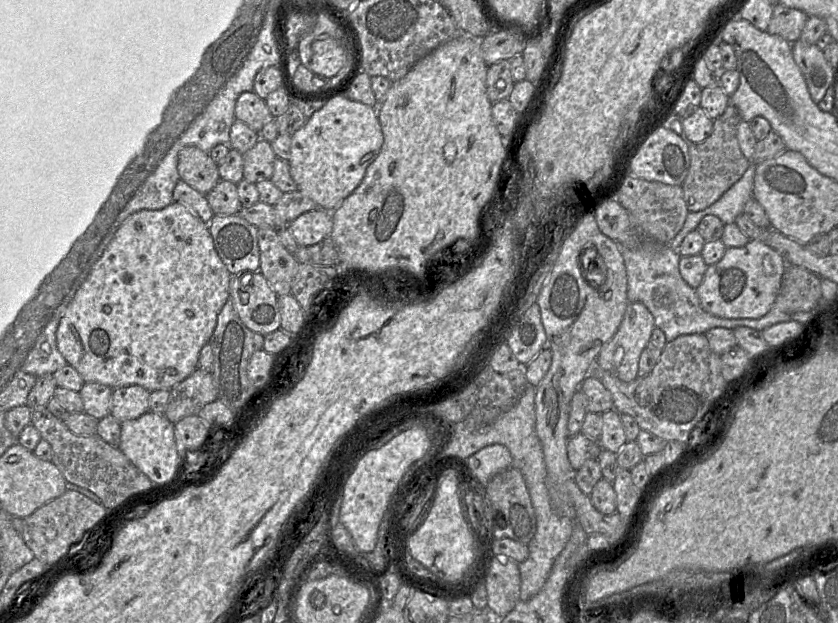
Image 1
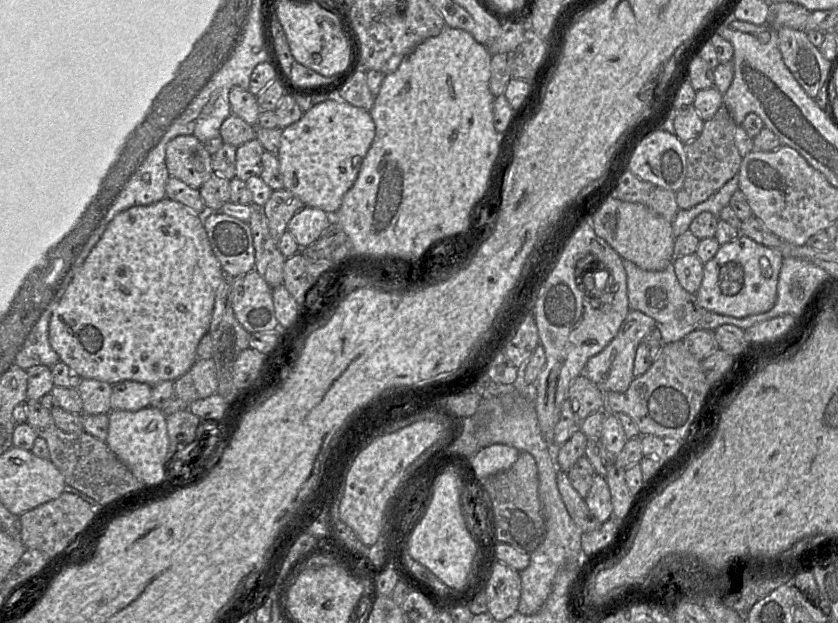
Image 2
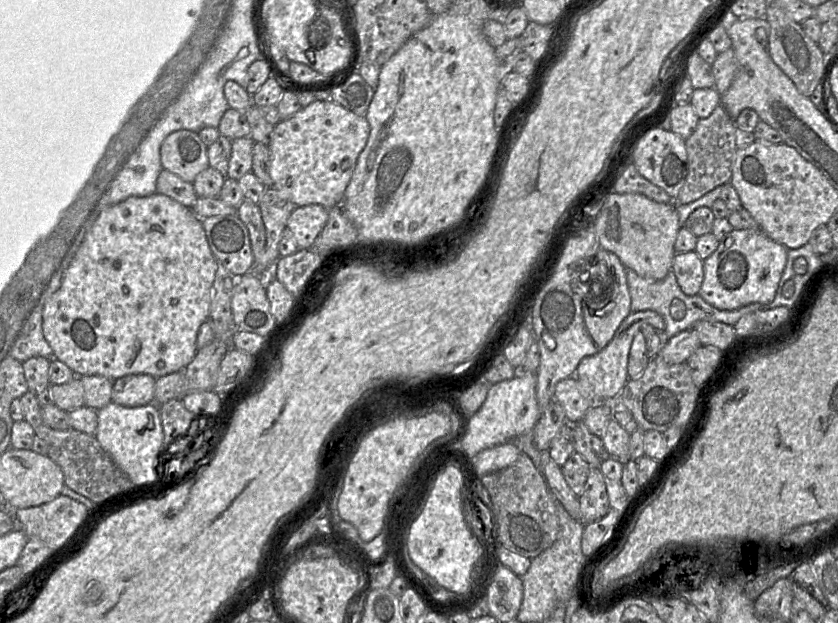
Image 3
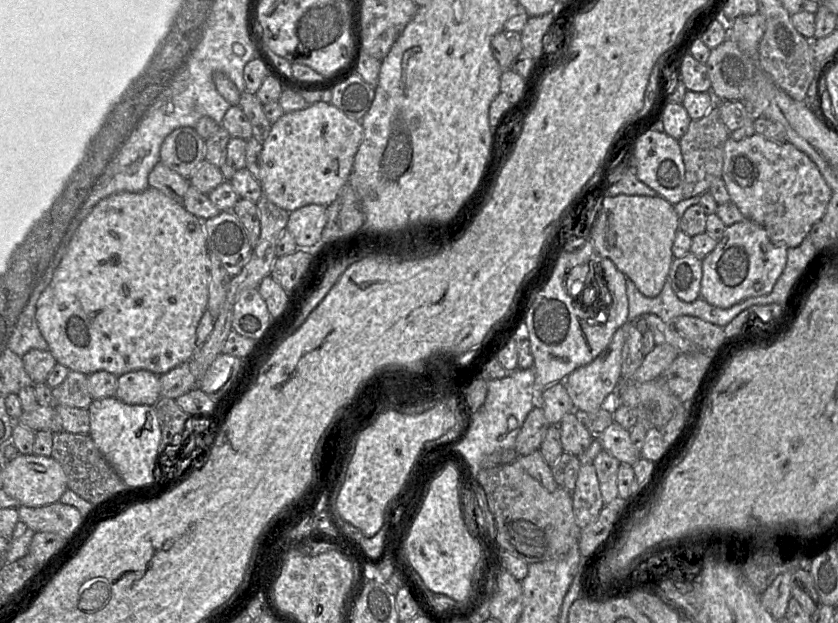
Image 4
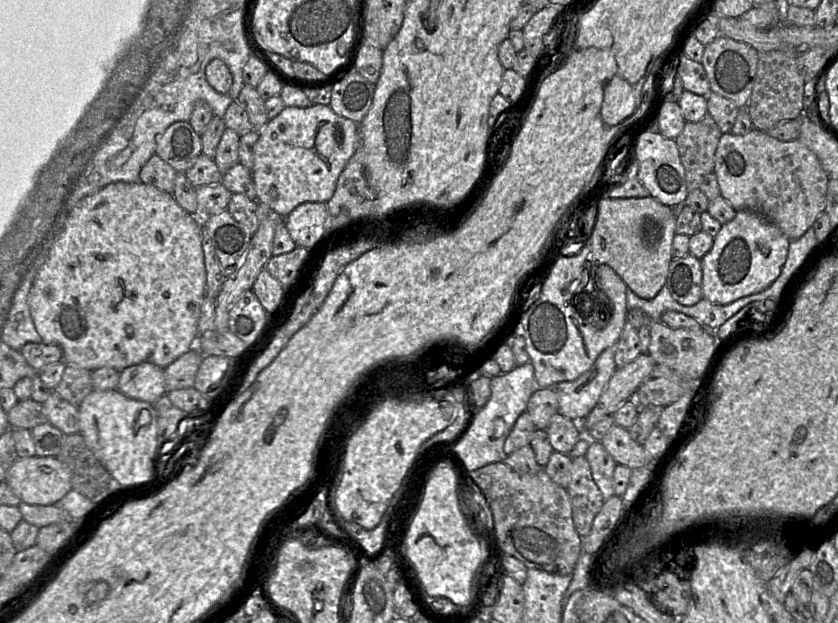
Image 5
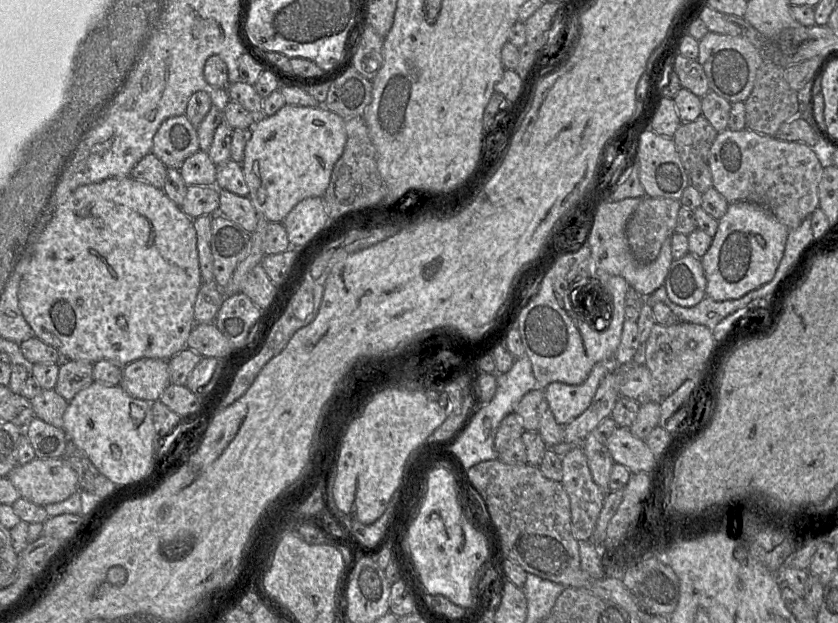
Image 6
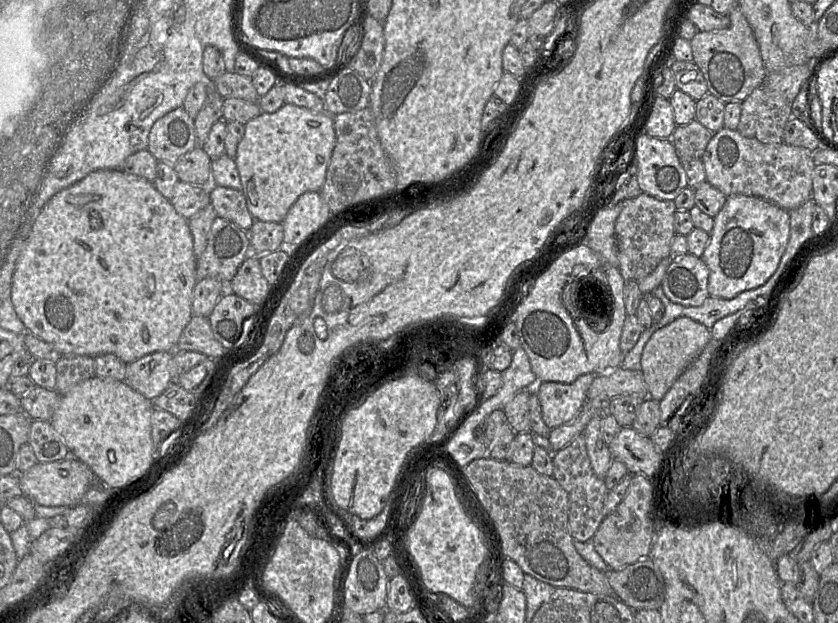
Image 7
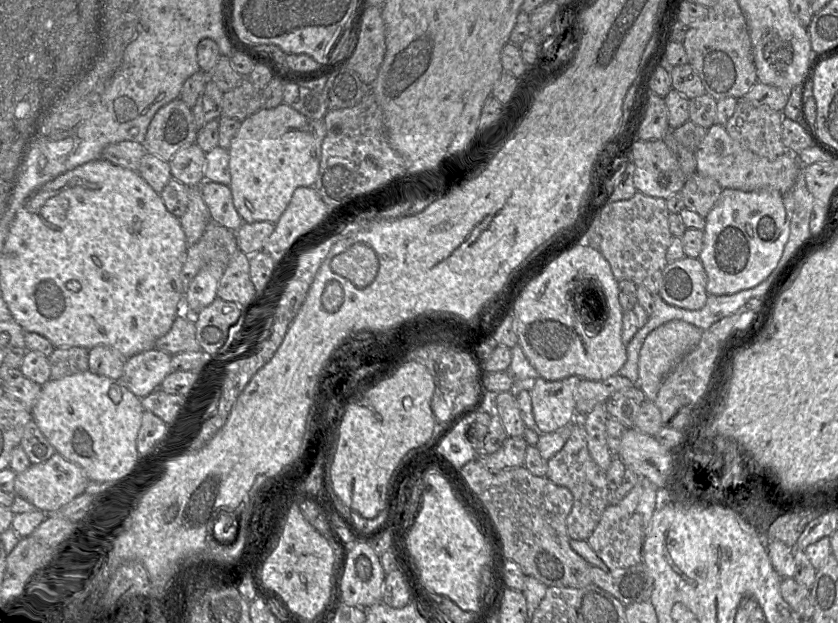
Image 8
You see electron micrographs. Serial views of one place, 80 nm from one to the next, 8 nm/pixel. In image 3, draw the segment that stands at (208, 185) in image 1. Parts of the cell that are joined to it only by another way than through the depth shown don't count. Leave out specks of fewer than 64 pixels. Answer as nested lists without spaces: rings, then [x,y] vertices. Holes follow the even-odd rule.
[[[190,130],[173,132],[160,149],[162,167],[193,184],[196,176],[210,166],[207,149],[198,133]]]

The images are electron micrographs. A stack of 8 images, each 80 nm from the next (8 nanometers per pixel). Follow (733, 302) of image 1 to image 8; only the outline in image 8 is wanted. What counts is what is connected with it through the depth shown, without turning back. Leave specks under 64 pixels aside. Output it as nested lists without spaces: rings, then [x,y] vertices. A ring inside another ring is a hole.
[[[723,189],[717,203],[705,217],[703,232],[699,260],[707,274],[707,293],[727,295],[753,288],[764,281],[777,266],[789,239],[789,221],[782,194],[777,190]]]

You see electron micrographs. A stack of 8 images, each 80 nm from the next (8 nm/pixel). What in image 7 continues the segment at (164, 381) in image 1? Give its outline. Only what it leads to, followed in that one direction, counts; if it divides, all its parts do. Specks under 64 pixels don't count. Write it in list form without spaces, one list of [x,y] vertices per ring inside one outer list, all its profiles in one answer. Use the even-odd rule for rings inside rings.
[[[99,170],[54,195],[36,217],[23,226],[20,255],[12,279],[11,300],[27,332],[52,344],[62,355],[114,354],[131,363],[153,352],[174,352],[179,337],[194,315],[192,298],[196,279],[197,258],[193,251],[193,237],[188,220],[182,217],[152,182],[121,170]]]

